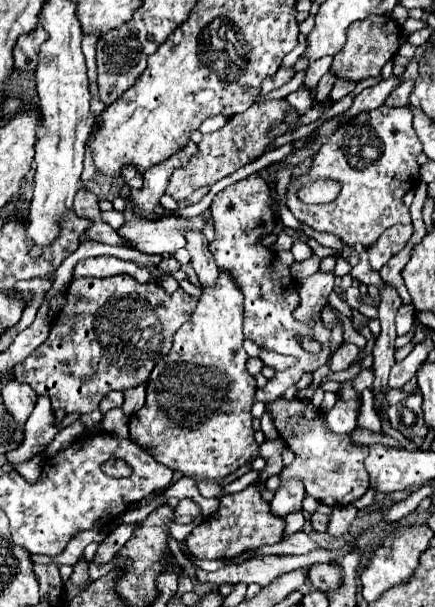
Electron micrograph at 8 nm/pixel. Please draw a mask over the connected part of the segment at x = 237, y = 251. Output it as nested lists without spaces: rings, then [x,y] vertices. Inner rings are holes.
[[[253,174],[237,184],[227,186],[221,190],[211,204],[211,216],[217,218],[215,226],[215,242],[211,242],[211,252],[219,270],[231,274],[237,288],[245,294],[245,322],[243,332],[245,338],[253,340],[259,348],[273,350],[279,354],[289,354],[297,358],[296,363],[284,371],[277,371],[275,376],[267,382],[265,388],[257,388],[257,400],[261,402],[275,402],[289,386],[295,386],[303,374],[311,374],[329,358],[329,338],[331,332],[321,326],[321,320],[305,328],[301,322],[293,318],[293,310],[297,308],[297,288],[289,274],[289,268],[279,262],[265,246],[257,244],[257,238],[263,234],[271,234],[275,226],[275,218],[271,214],[273,198],[269,196],[269,188],[261,178],[253,178]],[[313,336],[315,340],[325,346],[321,354],[309,354],[301,348],[301,338]]]

